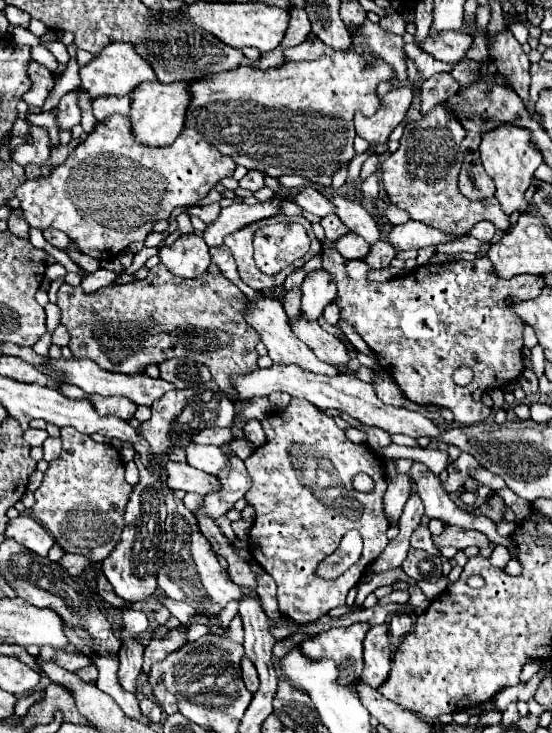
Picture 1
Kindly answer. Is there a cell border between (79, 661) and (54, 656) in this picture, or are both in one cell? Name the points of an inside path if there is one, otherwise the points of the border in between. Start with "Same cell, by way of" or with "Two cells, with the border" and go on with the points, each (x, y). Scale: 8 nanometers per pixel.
Same cell, by way of (67, 657)

